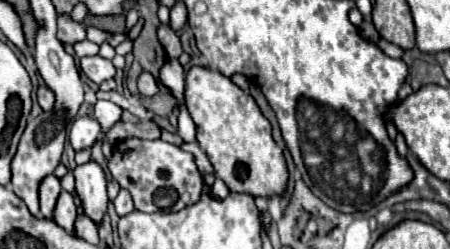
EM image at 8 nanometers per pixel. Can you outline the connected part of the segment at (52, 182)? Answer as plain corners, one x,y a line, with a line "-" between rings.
46,175
46,179
42,179
38,195
40,195
40,213
46,219
52,217
52,209
54,209
54,203
56,203
60,191
62,191
62,187
60,187
60,181
56,175

